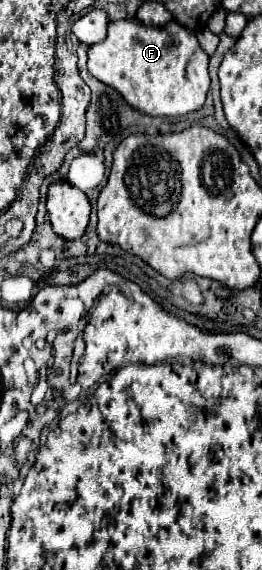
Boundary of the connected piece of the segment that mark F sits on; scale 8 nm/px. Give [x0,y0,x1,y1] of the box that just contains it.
[88,19,210,115]

